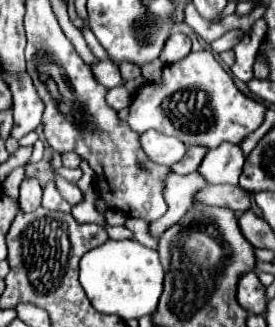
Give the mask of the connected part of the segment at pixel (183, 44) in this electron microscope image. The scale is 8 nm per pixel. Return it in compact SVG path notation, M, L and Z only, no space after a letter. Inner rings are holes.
M174 33L174 35L170 35L170 39L166 41L166 47L162 49L160 61L162 61L164 65L182 61L182 59L190 53L190 49L192 49L190 39L188 39L184 33Z

